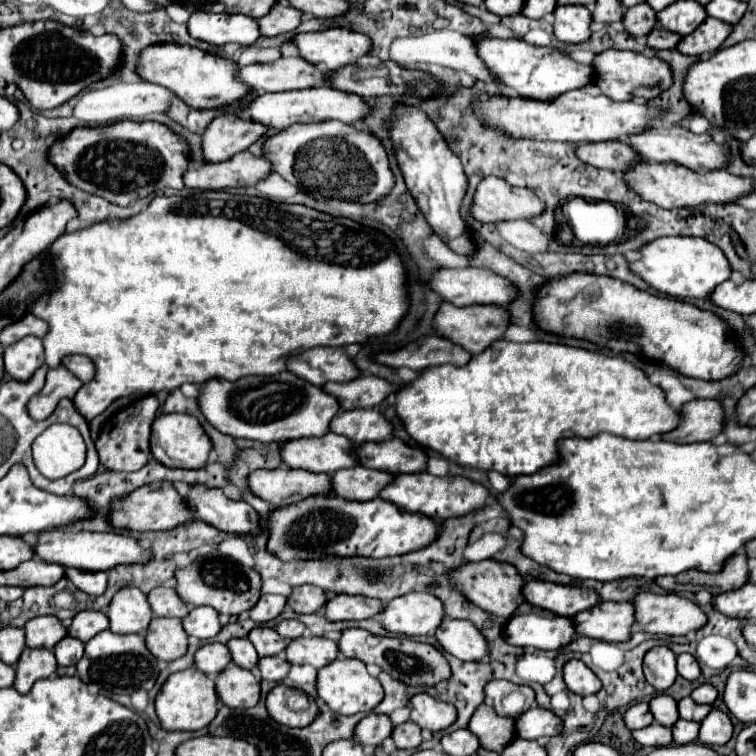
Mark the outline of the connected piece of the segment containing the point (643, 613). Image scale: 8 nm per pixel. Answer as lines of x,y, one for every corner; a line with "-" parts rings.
640,593
634,599
636,627
652,635
688,635
708,623
704,611
676,593

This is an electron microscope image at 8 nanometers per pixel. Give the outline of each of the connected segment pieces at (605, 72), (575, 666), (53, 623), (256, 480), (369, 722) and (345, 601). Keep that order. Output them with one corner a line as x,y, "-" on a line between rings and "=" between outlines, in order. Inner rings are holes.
608,49
608,51
600,53
592,65
598,67
596,85
602,89
604,95
608,95
614,101
630,101
630,99
652,101
654,97
658,97
662,91
670,89
670,85
672,85
670,67
666,67
666,61
662,61
658,57
646,57
646,55
634,53
634,51
=
570,659
564,665
566,687
578,695
594,695
602,689
602,681
580,659
=
54,615
34,617
26,623
24,629
26,629
26,645
28,647
52,649
60,639
64,639
68,635
66,625
=
288,467
250,473
250,487
254,495
278,507
298,503
310,495
332,495
330,475
=
370,713
366,715
354,731
354,739
362,745
374,745
378,747
386,737
392,735
392,721
388,715
378,715
378,713
=
334,595
326,603
326,617
330,621
360,621
382,613
384,603
362,595

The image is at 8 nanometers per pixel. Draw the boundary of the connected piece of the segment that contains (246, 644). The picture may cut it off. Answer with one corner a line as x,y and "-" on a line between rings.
232,639
228,643
228,649
232,653
232,661
238,667
254,669
258,665
258,653
254,651
254,645
248,639

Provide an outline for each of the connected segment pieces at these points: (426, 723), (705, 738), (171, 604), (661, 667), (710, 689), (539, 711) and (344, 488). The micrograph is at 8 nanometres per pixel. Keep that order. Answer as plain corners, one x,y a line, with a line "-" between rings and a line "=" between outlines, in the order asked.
418,693
412,697
410,711
412,711
410,719
416,725
420,725
422,729
430,729
434,733
450,727
456,719
456,707
452,703
436,701
426,693
=
712,709
710,715
700,723
700,735
698,741
704,745
726,745
732,739
734,727
726,713
=
166,581
162,585
152,589
148,595
150,607
156,617
186,617
190,613
188,603
182,603
176,593
176,581
=
666,645
652,647
644,657
644,675
646,675
646,681
658,693
672,687
672,683
678,677
678,673
676,673
676,655
672,653
672,649
666,647
=
704,683
704,685
698,685
698,687
692,691
690,697
692,697
696,703
708,703
708,705
712,705
712,703
716,701
716,697
718,697
718,691
716,691
714,685
=
532,707
516,719
516,733
522,739
540,739
554,737
562,731
562,719
550,709
=
360,465
352,469
336,471
332,475
334,495
344,497
348,501
372,501
392,481
394,481
394,475
386,471
360,467

